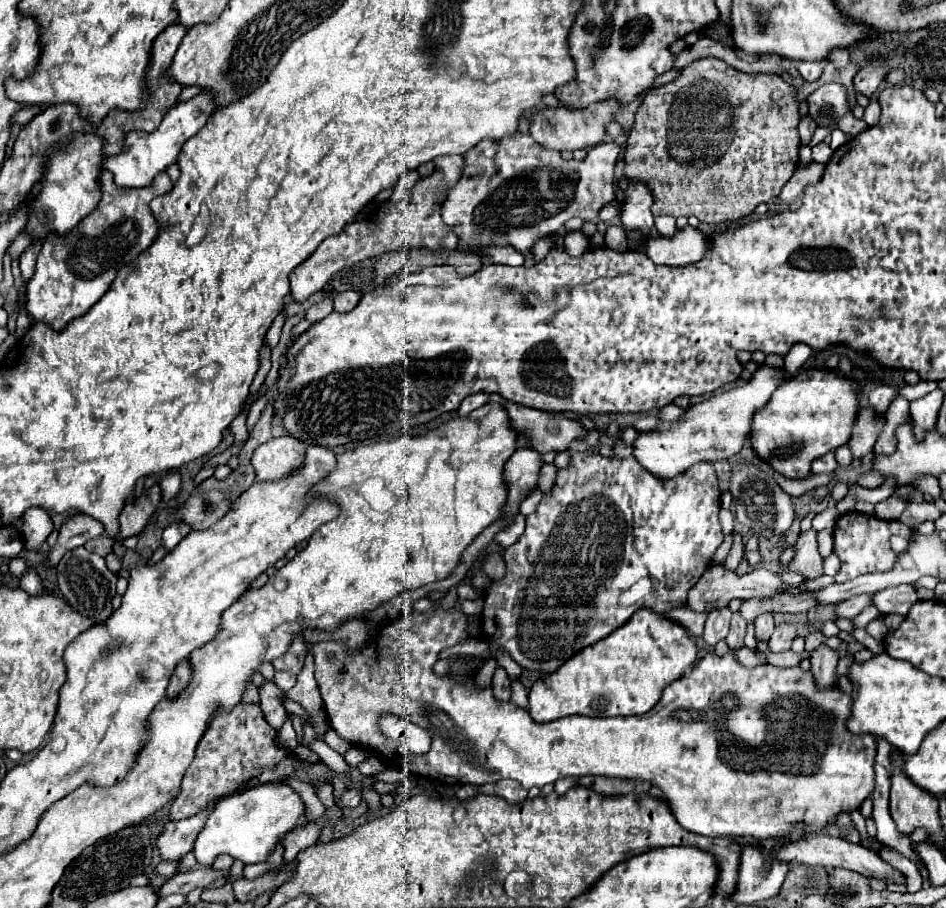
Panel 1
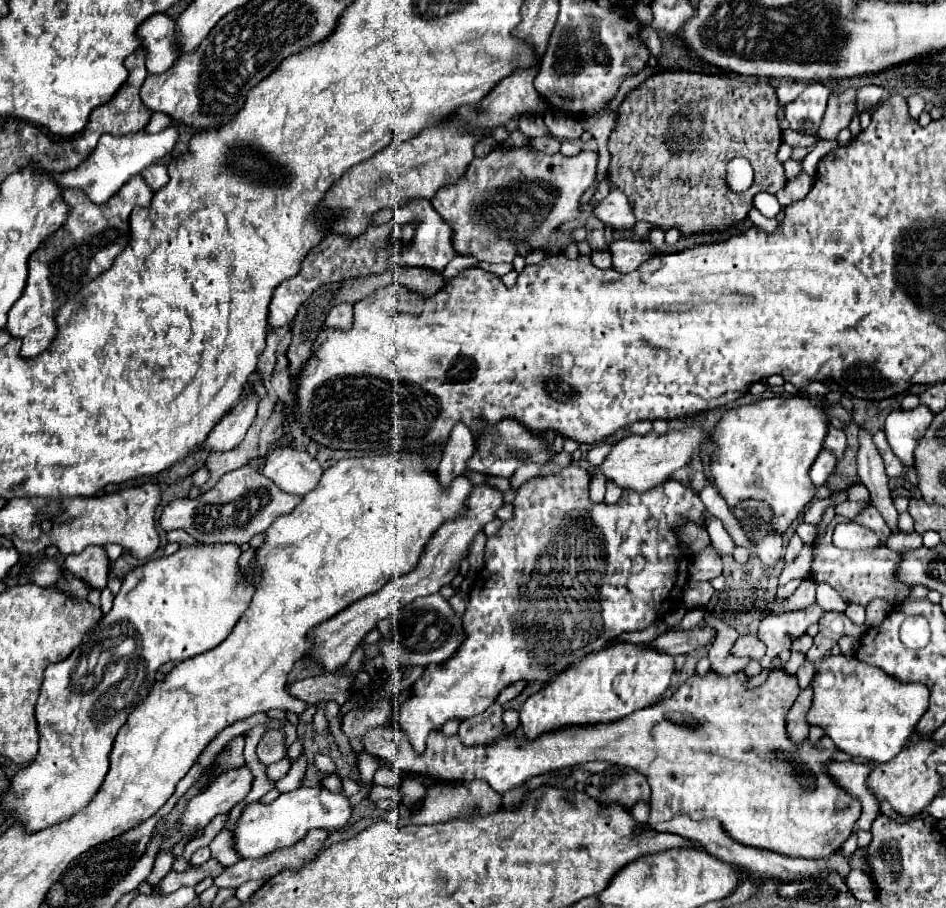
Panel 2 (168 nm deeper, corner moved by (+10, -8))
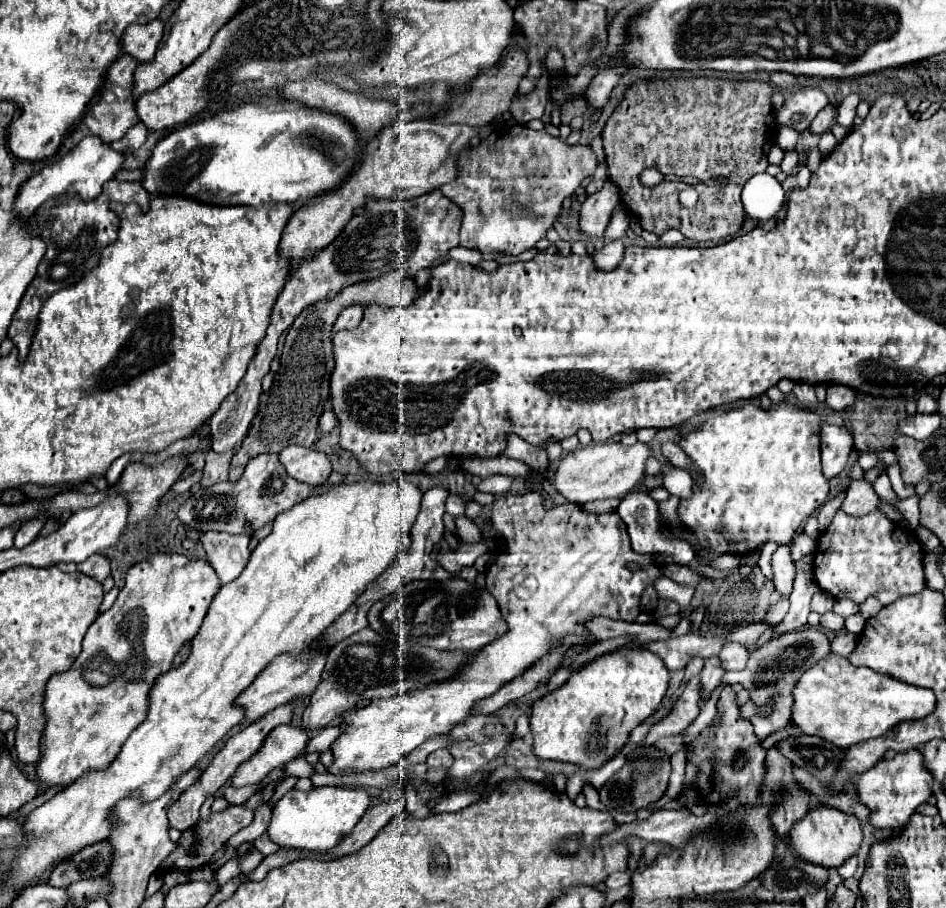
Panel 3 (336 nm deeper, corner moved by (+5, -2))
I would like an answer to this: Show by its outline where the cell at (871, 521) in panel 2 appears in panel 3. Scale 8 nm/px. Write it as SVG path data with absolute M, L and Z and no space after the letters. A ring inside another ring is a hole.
M839 509L827 531L819 537L813 575L817 585L835 599L847 597L861 605L869 595L875 595L883 605L889 605L901 595L913 595L925 587L923 549L917 539L887 517L873 513L859 521L859 517Z

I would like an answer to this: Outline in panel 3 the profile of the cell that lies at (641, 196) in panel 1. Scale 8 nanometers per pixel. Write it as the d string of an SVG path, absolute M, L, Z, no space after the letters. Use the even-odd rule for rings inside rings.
M605 181L605 187L595 195L589 195L581 205L581 221L579 221L581 231L585 231L589 237L595 239L603 237L603 231L619 205L621 197L617 185L613 185L613 181Z

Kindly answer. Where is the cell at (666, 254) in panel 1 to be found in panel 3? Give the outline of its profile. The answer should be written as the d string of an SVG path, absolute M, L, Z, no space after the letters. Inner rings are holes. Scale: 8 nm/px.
M609 241L601 251L593 253L593 259L597 261L597 269L615 269L625 255L625 247L621 241Z

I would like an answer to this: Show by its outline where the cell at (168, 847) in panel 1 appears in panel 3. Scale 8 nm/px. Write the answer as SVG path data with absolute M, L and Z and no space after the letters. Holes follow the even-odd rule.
M293 725L275 727L263 741L261 749L251 759L243 761L237 767L231 787L239 789L261 783L273 769L295 759L305 749L305 745L307 745L305 729Z

